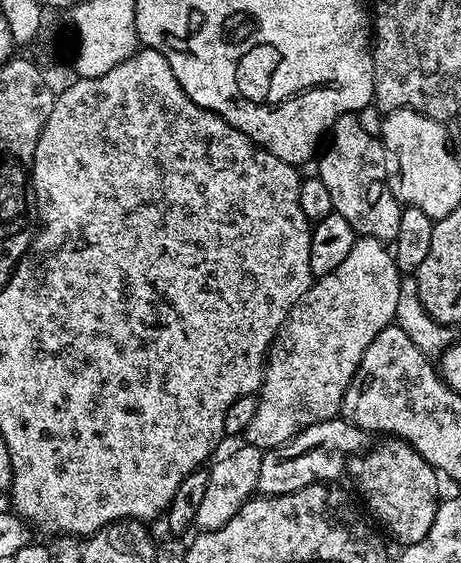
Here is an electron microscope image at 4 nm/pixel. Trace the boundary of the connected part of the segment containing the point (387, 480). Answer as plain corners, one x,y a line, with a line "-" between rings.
388,437
385,440
385,443
378,444
373,451
368,449
352,456
346,464
346,471
349,476
352,474
352,479
356,482
361,497
368,502
369,509
384,522
385,529
400,542
400,545
417,543
422,541
422,537
426,537
426,533
430,533
430,525
434,525
438,500
441,498
440,483
436,480
438,472
403,439

